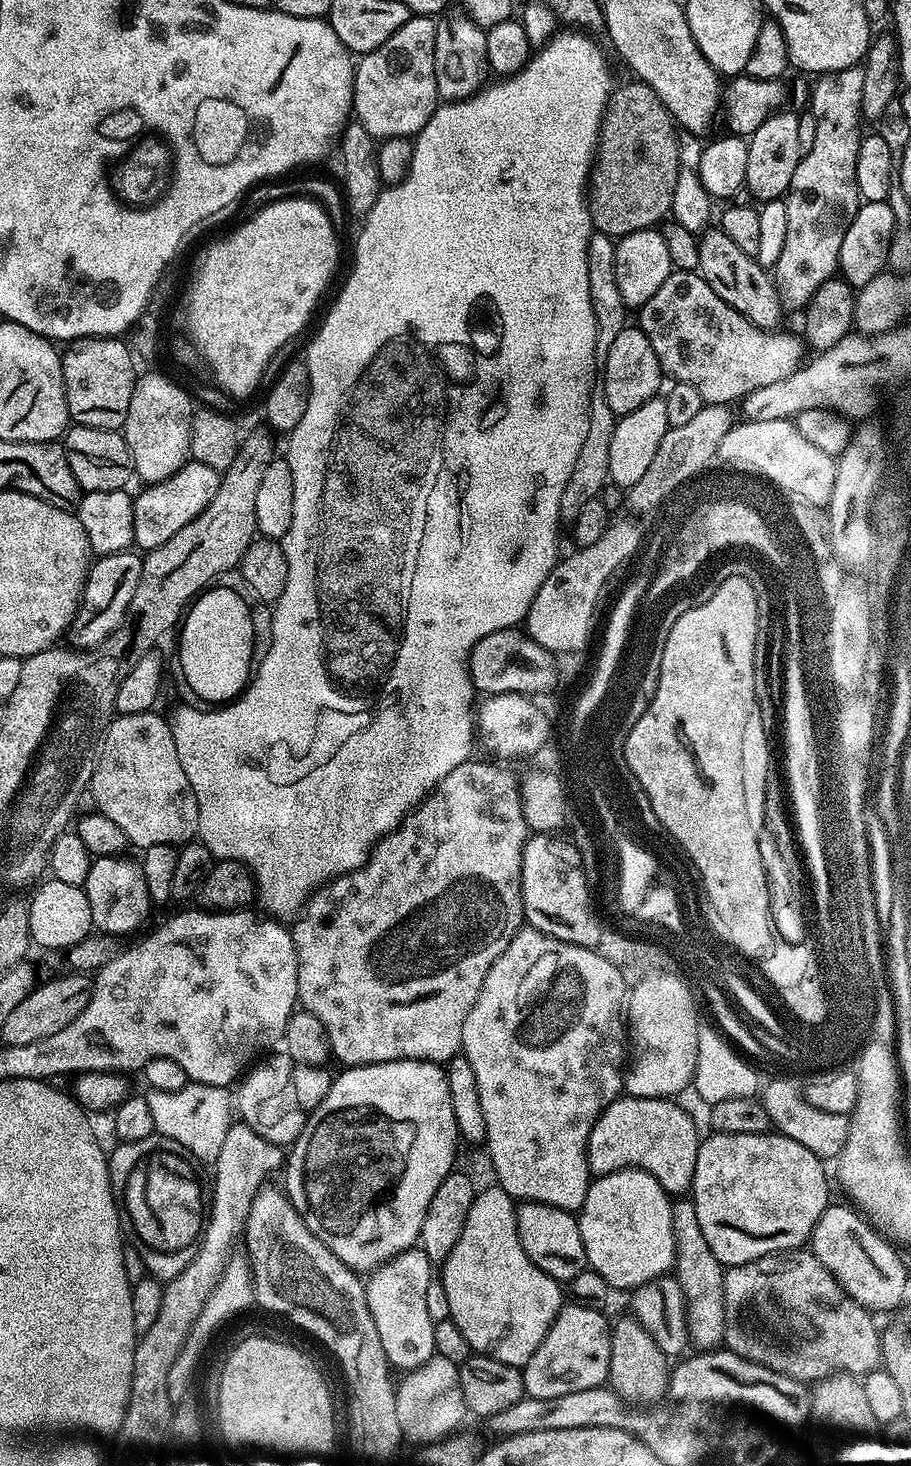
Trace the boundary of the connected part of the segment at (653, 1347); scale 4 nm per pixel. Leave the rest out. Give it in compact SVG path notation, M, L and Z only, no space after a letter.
M631 1314L613 1319L610 1324L612 1341L610 1342L610 1370L607 1383L624 1400L633 1402L655 1402L668 1388L670 1360L654 1342L652 1335L640 1325Z

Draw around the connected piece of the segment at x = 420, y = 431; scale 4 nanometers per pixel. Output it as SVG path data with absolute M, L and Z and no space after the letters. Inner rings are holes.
M560 30L560 31L557 31L557 33L556 33L556 35L555 35L555 36L553 36L553 37L552 37L552 39L551 39L551 40L549 40L549 41L548 41L548 43L547 43L547 44L545 44L545 45L543 45L543 47L541 47L541 48L540 48L540 49L539 49L539 51L537 51L537 52L540 52L540 53L538 53L538 54L537 54L537 56L536 56L536 53L535 53L535 55L533 55L533 56L532 56L532 57L531 57L531 59L529 59L529 60L528 60L528 62L527 62L527 63L526 63L526 64L525 64L525 65L524 65L524 67L523 67L523 68L521 68L521 69L520 69L520 71L518 71L518 72L513 72L513 73L512 73L512 74L511 74L511 75L508 75L508 76L505 76L505 77L503 77L503 78L500 78L500 79L497 79L497 81L498 81L498 82L497 82L497 84L492 84L492 83L489 83L489 84L488 84L488 85L487 85L487 86L485 86L485 87L483 87L483 88L481 88L481 89L480 89L480 91L479 91L479 92L475 92L475 93L473 93L473 95L472 95L472 96L467 96L467 97L465 97L465 99L464 99L464 100L454 100L454 101L451 101L451 102L444 102L444 103L441 103L441 104L440 104L440 105L439 105L439 107L437 107L437 110L436 110L436 113L434 113L434 114L433 114L433 115L432 115L432 117L431 117L431 118L430 118L430 122L426 122L426 126L425 126L425 127L424 127L424 129L423 129L423 130L422 130L422 131L421 131L421 132L418 132L418 133L416 133L416 135L415 135L415 137L414 137L414 143L413 143L413 146L412 146L412 161L411 161L411 162L410 162L410 166L409 166L409 167L408 167L408 173L406 173L406 174L405 174L405 176L404 176L404 177L403 177L403 178L402 178L402 179L401 179L401 180L400 180L400 181L398 181L398 183L397 183L397 184L394 184L394 185L391 185L391 186L388 186L388 187L385 187L385 188L384 188L384 189L383 189L383 191L381 191L381 194L380 194L380 196L379 196L379 198L378 198L378 199L377 199L377 200L376 200L376 201L375 201L375 202L374 202L374 206L373 206L373 207L372 207L372 209L371 209L371 210L370 210L370 211L368 211L368 213L367 213L367 214L366 214L366 215L365 215L365 216L364 216L364 217L363 217L363 220L364 220L364 225L362 225L362 226L361 226L361 228L360 228L360 237L358 237L358 238L357 238L357 240L356 240L356 261L354 261L354 262L353 262L353 264L352 264L352 273L350 273L350 274L349 274L349 276L348 276L348 281L346 281L346 282L345 282L345 284L344 284L344 289L342 289L342 290L341 290L341 292L340 292L340 293L338 293L338 294L337 294L337 296L336 296L336 301L334 301L334 302L333 302L333 304L332 304L332 309L330 309L330 310L329 310L329 312L328 312L328 317L326 317L326 318L325 318L325 320L324 320L324 321L322 321L322 322L321 322L321 324L320 324L320 329L318 329L318 330L317 330L317 332L316 332L316 337L314 337L314 338L313 338L313 340L312 340L312 341L310 341L310 342L309 342L309 344L308 344L308 356L307 356L307 355L306 355L306 363L307 363L307 365L308 365L308 405L307 405L307 406L306 406L306 414L302 414L302 422L298 422L298 426L297 426L297 427L296 427L296 429L295 429L295 430L294 430L294 431L292 431L292 433L290 433L290 435L289 435L289 436L288 436L288 437L287 437L287 440L288 440L288 453L286 453L286 459L287 459L287 462L288 462L288 465L289 465L289 466L290 466L290 474L294 474L294 518L293 518L293 519L292 519L292 521L291 521L291 522L290 522L290 530L286 530L286 534L285 534L285 535L284 535L284 539L283 539L283 541L282 541L282 543L283 543L283 546L284 546L284 553L285 553L285 554L286 554L286 566L287 566L287 567L288 567L288 573L287 573L287 574L286 574L286 590L284 590L284 591L283 591L283 592L282 592L282 598L278 598L278 599L277 599L277 600L276 600L276 603L275 603L275 605L274 605L274 607L273 607L273 608L272 608L272 609L271 609L271 612L272 612L272 611L273 611L273 612L272 612L272 645L270 645L270 646L269 646L269 648L268 648L268 653L266 653L266 654L265 654L265 656L264 656L264 657L262 657L262 658L261 658L261 660L260 660L260 657L259 657L259 660L258 660L258 663L257 663L257 664L256 664L256 665L255 665L255 668L254 668L254 675L253 675L253 676L252 676L252 677L251 677L251 680L250 680L250 683L249 683L249 685L248 685L248 687L247 687L247 688L245 688L245 689L244 689L244 691L243 691L243 692L241 692L241 693L240 693L240 695L239 695L239 696L237 696L237 697L236 697L236 699L235 699L235 700L233 700L233 701L231 701L231 702L228 702L228 703L225 703L225 704L224 704L224 705L223 705L223 706L216 706L216 707L213 707L213 708L212 708L212 709L211 709L211 710L208 710L208 711L212 711L212 712L203 712L203 710L202 710L202 709L200 709L200 708L182 708L182 709L180 709L180 710L179 710L179 712L178 712L178 716L177 716L177 718L176 718L176 720L175 720L175 719L173 719L173 722L172 722L172 723L171 723L171 725L172 725L172 737L173 737L173 738L174 738L174 746L175 746L175 747L176 747L176 749L177 749L177 750L178 750L178 762L182 762L182 770L186 770L186 778L190 778L190 786L191 786L191 787L192 787L192 789L193 789L193 790L194 790L194 798L195 798L195 799L196 799L196 801L197 801L197 802L198 802L198 840L199 840L199 843L202 843L202 844L205 844L205 846L206 846L206 847L207 847L207 848L208 848L208 849L210 849L210 850L211 850L211 851L212 851L212 855L213 855L213 857L216 857L216 858L219 858L219 859L222 859L222 860L241 860L241 861L243 861L243 863L244 863L244 864L246 864L246 865L248 865L248 866L249 866L249 867L250 867L250 868L251 868L251 869L252 869L252 872L253 872L253 875L254 875L254 876L256 876L256 878L257 878L257 887L258 887L258 900L259 900L259 903L261 903L261 902L262 902L262 903L264 903L264 904L265 904L265 906L266 906L266 907L268 907L268 908L269 908L269 910L268 910L268 909L267 909L267 911L268 911L268 912L269 912L269 913L272 913L272 914L280 914L280 913L276 913L276 912L292 912L292 913L291 913L291 914L296 914L296 913L299 913L299 911L300 911L300 909L301 909L301 908L303 908L303 907L304 907L304 901L305 901L305 899L306 899L306 897L307 897L307 896L308 896L308 895L309 895L309 894L311 894L311 893L313 893L313 892L315 892L315 891L316 891L316 889L317 889L317 888L319 888L319 887L321 887L321 885L323 885L323 884L324 884L324 883L325 883L325 882L327 882L327 881L329 881L329 880L331 880L331 879L333 879L333 878L335 878L335 877L337 877L337 876L340 876L340 875L342 875L342 873L343 873L343 872L352 872L352 871L354 871L354 870L355 870L355 869L356 869L356 868L360 868L360 867L362 867L362 866L363 866L363 865L364 865L364 863L365 863L365 862L367 862L367 860L368 860L368 853L369 853L369 852L371 852L371 851L372 851L372 848L373 848L373 847L374 847L374 846L375 846L375 845L376 845L376 842L377 842L377 840L380 840L380 839L382 839L382 837L383 837L383 836L384 836L384 835L386 835L386 833L387 833L387 832L393 832L393 831L394 831L394 830L395 830L395 828L396 828L396 827L398 827L398 825L399 825L399 824L401 824L401 823L402 823L402 822L403 822L403 820L404 820L404 818L405 818L405 816L407 816L407 815L408 815L408 813L409 813L409 812L411 812L411 811L412 811L412 809L413 809L413 808L415 808L415 807L416 807L416 805L417 805L417 804L419 804L419 803L420 803L420 801L421 801L421 800L423 800L423 799L424 799L424 797L425 797L425 796L427 796L427 795L428 795L428 793L429 793L429 792L431 792L431 791L432 791L432 789L433 789L433 788L436 788L436 787L437 787L437 786L438 786L438 782L442 782L442 778L446 778L446 774L450 774L450 770L454 770L454 766L462 766L462 765L463 765L463 764L465 764L465 763L466 763L466 761L467 761L467 760L468 760L468 759L469 759L469 757L471 757L471 756L472 756L472 755L473 755L473 752L472 752L472 738L473 738L473 742L474 742L474 704L473 704L473 706L472 706L472 696L473 696L473 697L474 697L474 689L473 689L473 687L472 687L472 680L471 680L471 678L470 678L470 677L468 677L468 663L467 663L467 658L468 658L468 653L469 653L469 652L471 652L471 651L472 651L472 647L474 647L474 645L476 645L476 644L477 644L477 643L478 643L478 642L479 642L479 640L481 640L481 639L482 639L482 638L486 638L486 634L494 634L494 633L495 633L495 632L501 632L501 631L502 631L502 630L503 630L503 628L516 628L516 627L517 627L517 625L519 625L519 624L520 624L520 623L521 623L521 621L523 621L523 619L524 619L524 617L525 617L525 616L527 616L527 615L528 615L528 611L529 611L529 610L530 610L530 602L534 602L534 594L538 594L538 590L539 590L539 589L540 589L540 587L541 587L541 586L542 586L542 582L546 582L546 578L547 578L547 577L548 577L548 575L549 575L549 574L550 574L550 570L554 570L554 566L555 566L555 565L556 565L556 564L557 564L557 563L558 563L558 555L557 555L557 556L556 556L556 551L558 551L558 550L559 550L559 548L560 548L560 544L559 544L559 540L560 540L560 524L561 524L561 525L562 525L562 517L561 517L561 515L560 515L560 507L561 507L561 506L562 506L562 490L566 490L566 482L567 482L567 481L568 481L568 479L569 479L569 478L570 478L570 470L574 470L574 462L575 462L575 461L576 461L576 459L577 459L577 458L578 458L578 450L582 450L582 441L583 441L583 440L585 440L585 438L586 438L586 430L590 430L590 418L589 418L589 417L588 417L588 407L589 407L589 406L590 406L590 402L591 402L591 401L592 401L592 390L593 390L593 387L594 387L594 381L592 381L592 375L594 375L594 374L595 374L595 372L596 372L596 375L597 375L597 372L598 372L598 349L597 349L597 347L596 347L596 311L595 311L595 310L594 310L594 306L593 306L593 305L592 305L592 303L591 303L591 302L590 302L590 266L589 266L589 265L588 265L588 239L589 239L589 238L590 238L590 237L591 237L591 236L592 236L592 234L593 234L593 231L594 231L594 229L593 229L593 226L592 226L592 211L590 211L590 210L589 210L589 208L588 208L588 202L589 202L589 197L588 197L588 196L587 196L587 195L586 195L586 189L587 189L587 188L588 188L588 187L589 187L589 184L590 184L590 177L591 177L591 174L592 174L592 165L593 165L593 163L594 163L594 157L595 157L595 155L596 155L596 145L597 145L597 144L599 144L599 143L600 143L600 124L601 124L601 123L602 123L602 122L603 122L603 120L604 120L604 111L606 111L606 110L607 110L607 108L608 108L608 98L609 98L609 96L611 96L611 95L612 95L612 93L613 93L613 91L614 91L614 83L613 83L613 84L612 84L612 72L611 72L611 70L610 70L610 69L608 69L608 60L607 60L607 58L606 58L606 57L604 57L604 52L603 52L603 50L602 50L602 49L600 49L600 48L599 48L599 46L598 46L598 45L596 45L596 44L595 44L595 42L594 42L594 41L592 41L592 40L591 40L591 38L590 38L590 37L588 37L588 36L583 36L583 34L584 34L584 35L588 35L588 34L585 34L585 33L584 33L584 32L583 32L583 31L580 31L580 32L581 32L581 33L580 33L580 32L576 32L576 31L580 31L580 30Z

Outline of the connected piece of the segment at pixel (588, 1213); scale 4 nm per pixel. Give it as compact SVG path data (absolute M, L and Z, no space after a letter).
M622 1168L618 1172L595 1177L586 1190L578 1219L588 1267L602 1274L602 1278L606 1278L614 1290L638 1288L673 1271L677 1256L672 1200L664 1187L648 1172L640 1168Z

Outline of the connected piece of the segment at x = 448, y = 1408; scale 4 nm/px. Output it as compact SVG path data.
M433 1354L422 1366L407 1373L404 1381L396 1384L395 1408L398 1409L400 1435L415 1446L429 1446L451 1437L468 1412L462 1398L460 1369L450 1358Z

